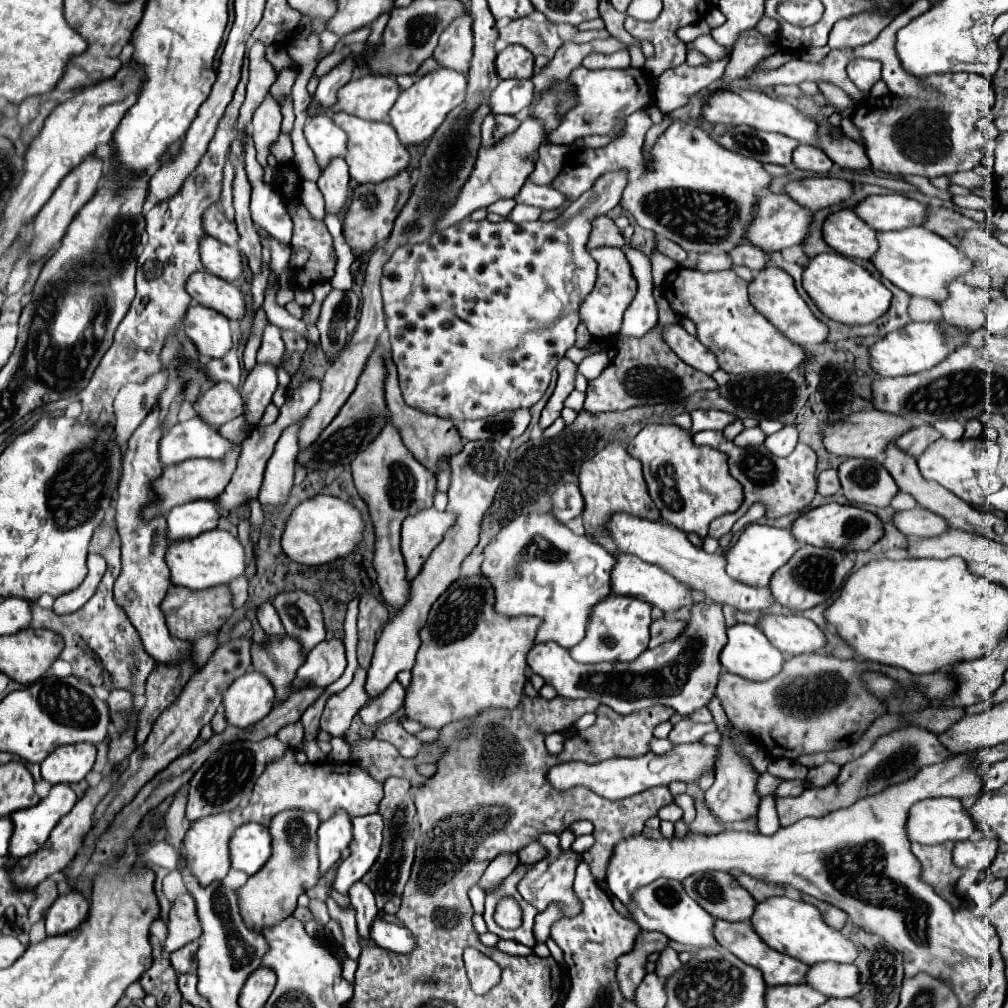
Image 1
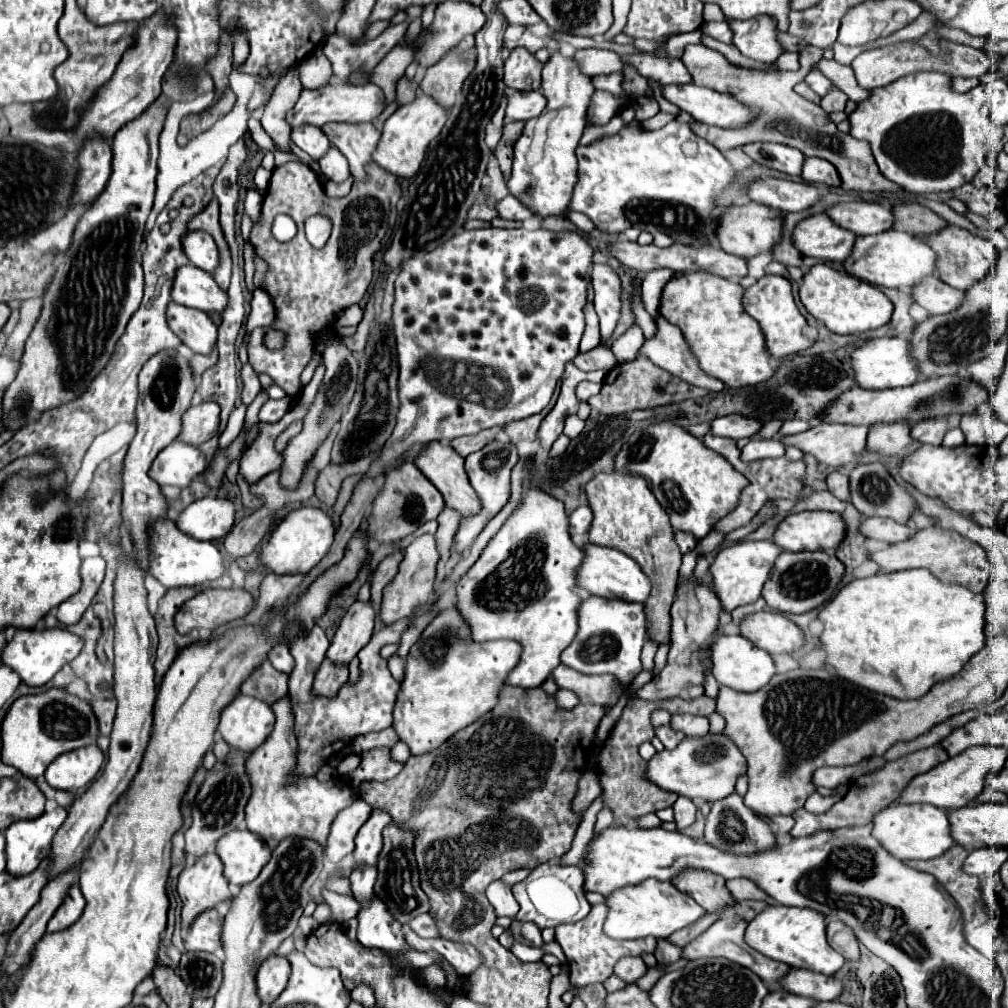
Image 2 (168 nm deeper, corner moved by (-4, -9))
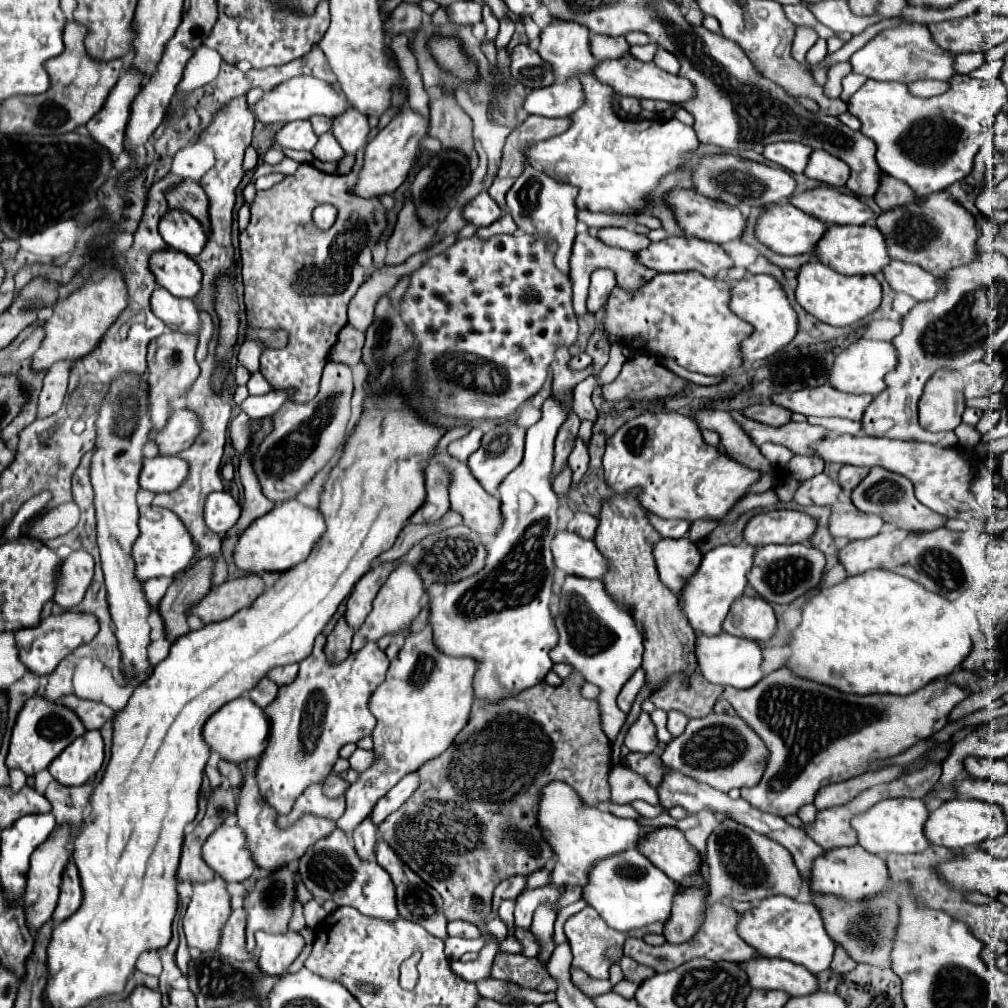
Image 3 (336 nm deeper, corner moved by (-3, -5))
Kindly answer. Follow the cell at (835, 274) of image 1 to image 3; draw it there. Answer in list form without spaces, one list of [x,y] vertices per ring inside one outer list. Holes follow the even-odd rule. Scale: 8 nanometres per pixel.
[[[821,261],[805,263],[797,275],[797,283],[799,283],[797,291],[795,291],[797,303],[807,313],[811,313],[819,321],[833,325],[833,327],[853,325],[853,323],[861,321],[863,317],[871,315],[881,305],[881,285],[873,275],[847,277],[847,275],[841,275],[841,273],[829,269]]]

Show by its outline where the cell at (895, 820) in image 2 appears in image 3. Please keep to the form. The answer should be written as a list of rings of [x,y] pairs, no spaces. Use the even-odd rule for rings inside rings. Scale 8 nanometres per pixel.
[[[885,799],[869,811],[853,817],[853,829],[859,835],[859,845],[875,855],[889,853],[923,853],[931,843],[925,837],[925,821],[929,809],[923,799]]]

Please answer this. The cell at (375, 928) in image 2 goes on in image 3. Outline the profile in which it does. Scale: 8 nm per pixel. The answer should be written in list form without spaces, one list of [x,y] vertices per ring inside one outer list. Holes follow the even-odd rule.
[[[335,829],[331,837],[309,847],[309,851],[299,861],[299,873],[319,903],[333,899],[337,905],[355,907],[365,917],[381,921],[395,921],[399,917],[395,905],[395,887],[389,873],[375,861],[361,861],[353,849],[351,837],[339,829]]]

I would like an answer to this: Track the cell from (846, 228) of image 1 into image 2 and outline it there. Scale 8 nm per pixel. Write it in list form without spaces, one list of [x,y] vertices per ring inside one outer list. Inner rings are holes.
[[[824,213],[810,215],[802,219],[792,231],[794,247],[808,257],[816,257],[822,261],[842,263],[856,241],[856,235],[840,229],[834,221],[828,221]]]

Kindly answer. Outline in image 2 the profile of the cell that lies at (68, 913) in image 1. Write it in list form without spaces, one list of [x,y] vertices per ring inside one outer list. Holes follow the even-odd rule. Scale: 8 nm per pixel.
[[[72,883],[72,887],[68,889],[68,895],[66,895],[66,901],[58,907],[54,917],[48,921],[48,933],[68,929],[72,923],[76,923],[84,911],[84,905],[86,905],[86,901],[84,901],[84,895],[80,893],[78,883]]]

